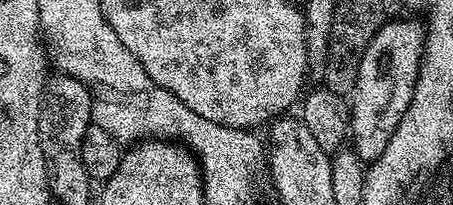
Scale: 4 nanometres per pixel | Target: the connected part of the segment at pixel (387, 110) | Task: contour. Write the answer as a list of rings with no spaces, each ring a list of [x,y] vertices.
[[[403,18],[390,19],[375,34],[373,41],[369,41],[357,69],[355,89],[349,96],[349,143],[357,157],[367,165],[376,163],[381,153],[385,153],[389,141],[393,141],[393,133],[397,133],[397,125],[401,125],[401,117],[405,117],[413,101],[417,77],[423,67],[424,24]]]

